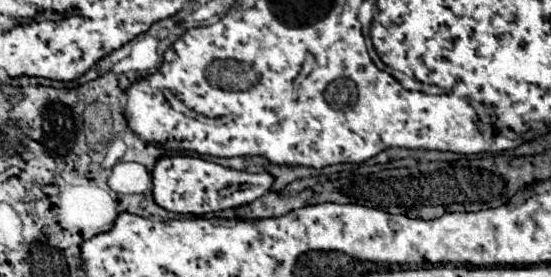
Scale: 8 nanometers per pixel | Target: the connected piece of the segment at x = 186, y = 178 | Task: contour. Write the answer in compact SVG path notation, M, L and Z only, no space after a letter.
M163 157L153 169L155 203L173 213L205 215L221 209L231 209L253 202L271 189L275 179L267 173L245 173L221 167L201 157Z

